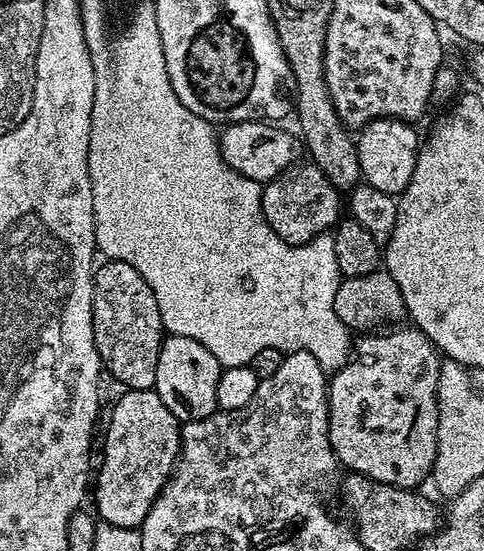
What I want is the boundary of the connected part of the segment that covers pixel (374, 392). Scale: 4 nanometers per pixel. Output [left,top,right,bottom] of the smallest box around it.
[327,324,442,488]

